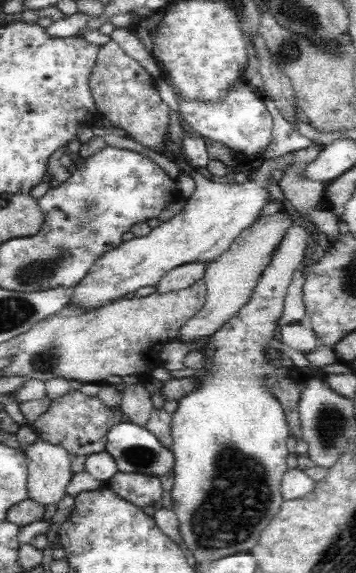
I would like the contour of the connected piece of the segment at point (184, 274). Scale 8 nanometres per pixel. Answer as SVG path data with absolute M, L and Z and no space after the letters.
M189 262L189 264L183 264L175 269L171 269L155 285L156 292L175 292L189 288L197 280L205 279L205 272L210 264L210 262Z

